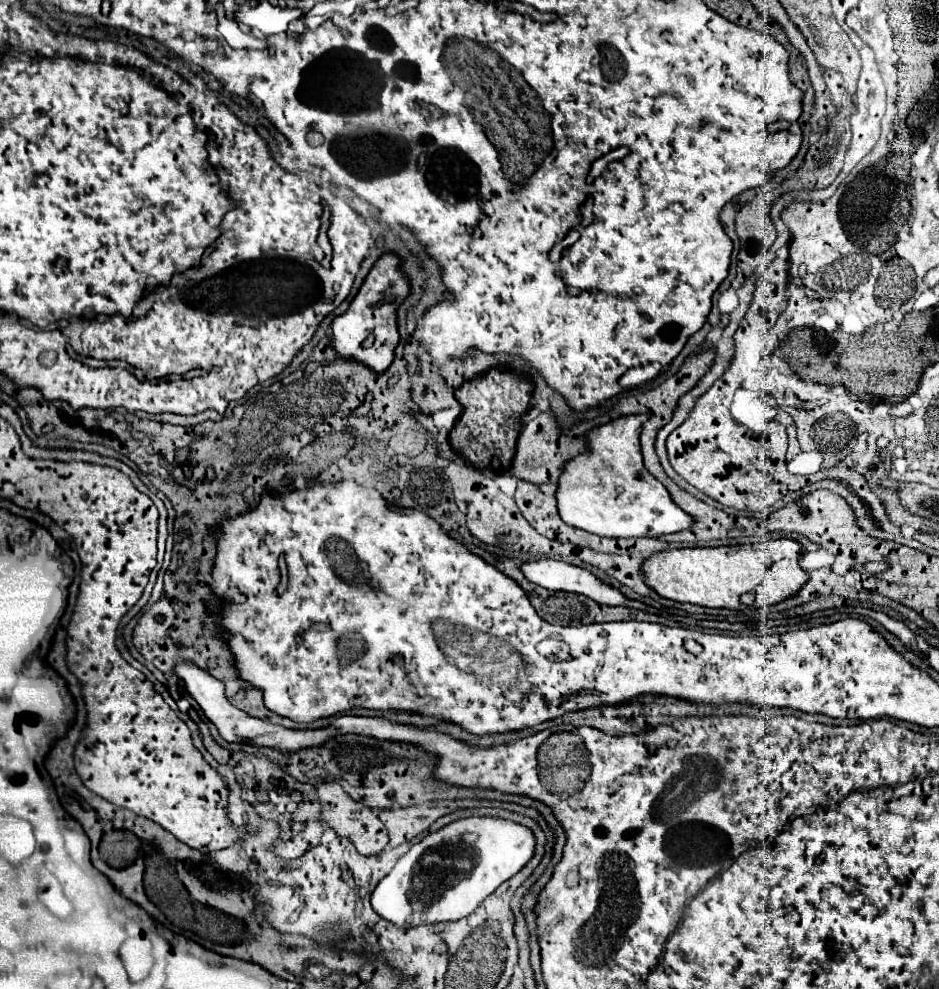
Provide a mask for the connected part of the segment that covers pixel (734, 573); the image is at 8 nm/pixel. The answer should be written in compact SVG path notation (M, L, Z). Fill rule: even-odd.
M791 539L715 549L671 549L647 557L641 563L641 575L645 583L665 599L701 607L745 609L739 597L747 591L755 591L755 605L769 607L795 595L807 581L807 573L799 567L799 555L801 547Z

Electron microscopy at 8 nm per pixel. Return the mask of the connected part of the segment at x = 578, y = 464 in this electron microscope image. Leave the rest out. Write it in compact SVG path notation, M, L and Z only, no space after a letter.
M629 415L589 431L589 451L565 465L557 489L559 515L567 525L613 539L661 537L695 525L695 517L679 509L663 483L643 465L639 433L645 419L647 415Z

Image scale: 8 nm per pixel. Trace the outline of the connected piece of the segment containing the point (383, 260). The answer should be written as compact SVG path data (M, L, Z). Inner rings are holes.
M391 253L379 257L379 261L369 271L365 283L361 285L361 291L351 301L349 311L333 319L329 333L331 349L345 359L357 359L357 363L365 365L377 375L385 373L393 361L393 349L399 343L395 309L399 305L399 299L407 297L407 291L409 285L399 271L399 259Z

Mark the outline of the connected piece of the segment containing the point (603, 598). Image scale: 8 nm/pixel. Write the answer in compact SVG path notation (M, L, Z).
M545 559L537 563L523 563L521 571L535 585L551 589L551 591L579 593L601 605L625 605L627 603L623 595L617 595L615 589L609 589L607 585L603 585L589 571L575 567L575 565L567 565L563 561Z

